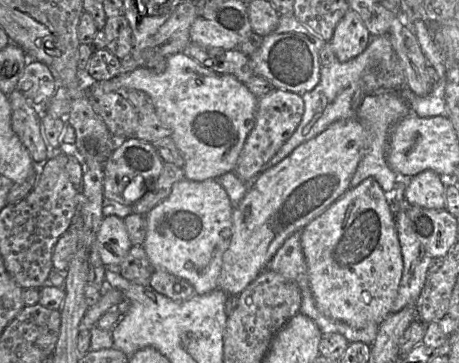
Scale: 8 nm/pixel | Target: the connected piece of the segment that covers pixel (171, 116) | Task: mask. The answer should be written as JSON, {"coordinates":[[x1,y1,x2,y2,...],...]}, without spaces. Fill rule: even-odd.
{"coordinates":[[183,52,169,55,167,67,162,73,156,73,148,67,138,67,131,72,119,74,108,81,101,82,86,79,83,72,81,75,83,75,83,89,88,93,88,96,90,93,103,94,129,89,146,92,152,98,156,114,164,126,171,131,170,137,184,158,182,169,185,178,204,181,210,178,218,179,227,172,234,172,240,152,254,127,259,98,233,75,219,73]]}

